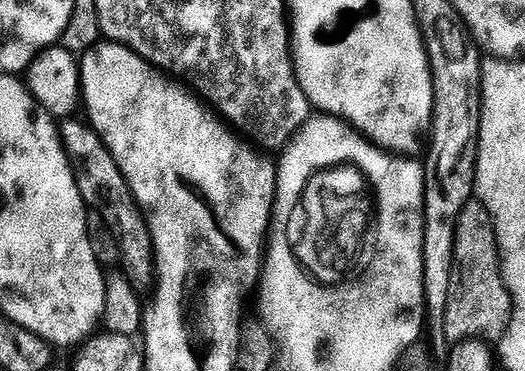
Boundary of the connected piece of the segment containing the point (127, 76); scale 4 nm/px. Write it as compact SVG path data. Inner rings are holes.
M101 42L82 55L79 63L83 108L89 111L88 123L111 150L138 204L147 202L157 189L201 184L201 188L217 200L220 212L233 212L237 220L245 220L245 224L261 224L261 228L265 228L270 200L276 196L278 165L273 160L264 160L259 153L252 152L244 144L246 141L216 111L206 107L184 83L154 68L148 60L122 44Z

